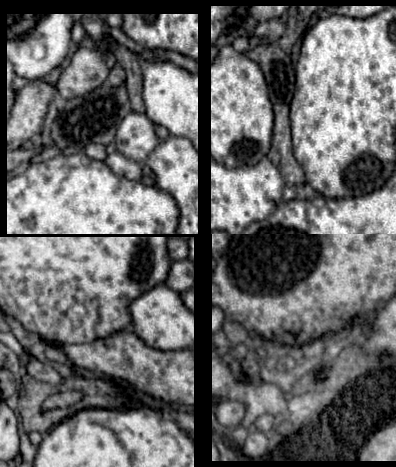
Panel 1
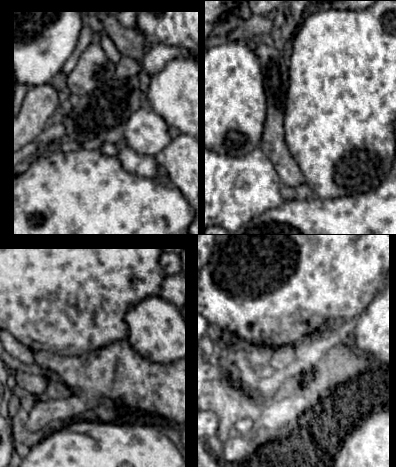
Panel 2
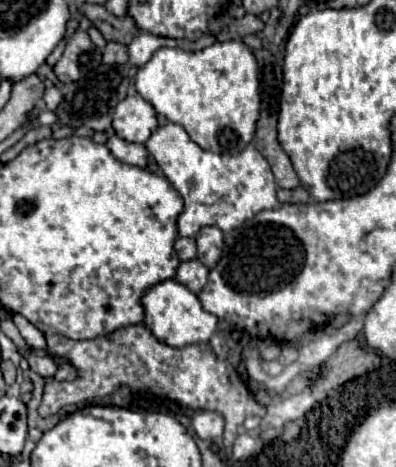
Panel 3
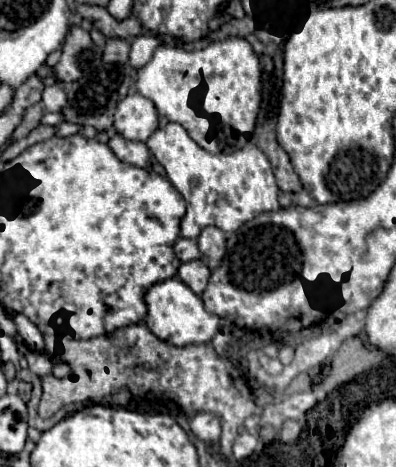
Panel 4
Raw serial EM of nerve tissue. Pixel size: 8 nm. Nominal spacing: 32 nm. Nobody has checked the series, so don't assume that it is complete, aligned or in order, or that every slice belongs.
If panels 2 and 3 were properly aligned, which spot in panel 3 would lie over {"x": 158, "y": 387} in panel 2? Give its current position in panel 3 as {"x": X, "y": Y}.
{"x": 172, "y": 372}

